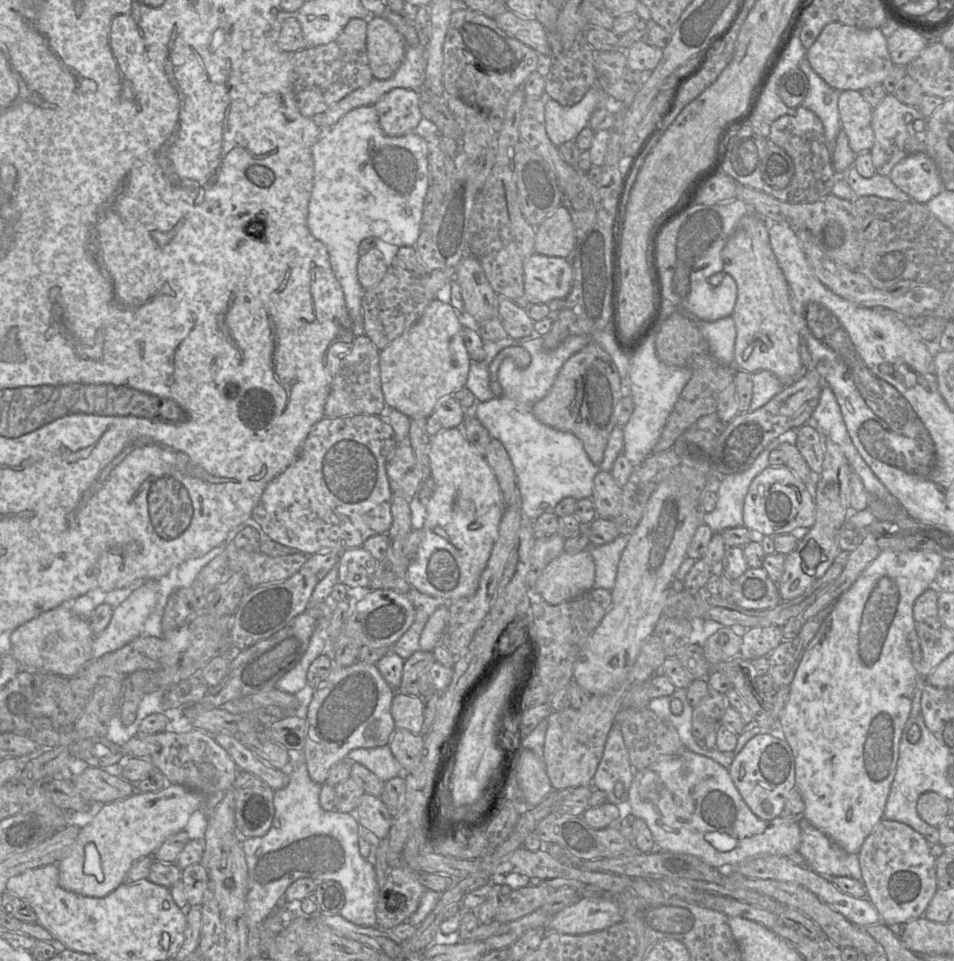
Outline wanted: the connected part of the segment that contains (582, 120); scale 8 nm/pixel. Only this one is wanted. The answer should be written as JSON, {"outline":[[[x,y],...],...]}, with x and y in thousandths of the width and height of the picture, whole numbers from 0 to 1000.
{"outline":[[[621,89],[611,102],[601,110],[590,110],[571,96],[566,101],[571,112],[571,133],[582,152],[602,147],[613,132],[616,132],[621,118],[632,105],[632,94]]]}

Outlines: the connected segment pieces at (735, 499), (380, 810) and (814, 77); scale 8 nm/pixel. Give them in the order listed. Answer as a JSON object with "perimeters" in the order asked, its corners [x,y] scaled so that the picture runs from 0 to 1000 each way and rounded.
{"perimeters":[[[[818,457],[810,458],[781,491],[757,496],[747,532],[739,533],[737,544],[749,555],[761,549],[779,548],[779,528],[788,499],[806,484],[806,472],[816,467]]],[[[382,825],[373,841],[375,855],[397,873],[404,872],[410,862],[411,848],[399,829]]],[[[845,58],[839,62],[836,71],[844,76],[848,86],[848,95],[840,109],[851,116],[861,125],[864,132],[864,139],[867,152],[869,154],[872,163],[875,146],[878,140],[878,137],[882,135],[881,120],[878,114],[878,104],[882,95],[878,95],[873,91],[871,91],[870,88],[868,88],[852,73]]]]}

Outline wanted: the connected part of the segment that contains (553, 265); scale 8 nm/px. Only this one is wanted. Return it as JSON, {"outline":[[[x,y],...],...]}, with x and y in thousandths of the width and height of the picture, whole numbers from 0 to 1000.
{"outline":[[[559,262],[548,275],[549,307],[555,316],[591,312],[596,306],[600,277],[593,268]]]}

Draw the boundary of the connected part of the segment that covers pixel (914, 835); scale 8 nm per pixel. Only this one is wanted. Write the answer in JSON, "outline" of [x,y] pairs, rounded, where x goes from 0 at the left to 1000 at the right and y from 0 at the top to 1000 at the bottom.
{"outline":[[[925,852],[906,875],[899,891],[908,926],[908,933],[920,948],[925,960],[930,964],[948,961],[966,954],[975,937],[983,926],[981,915],[981,893],[976,888],[975,877],[954,860],[935,853]]]}

